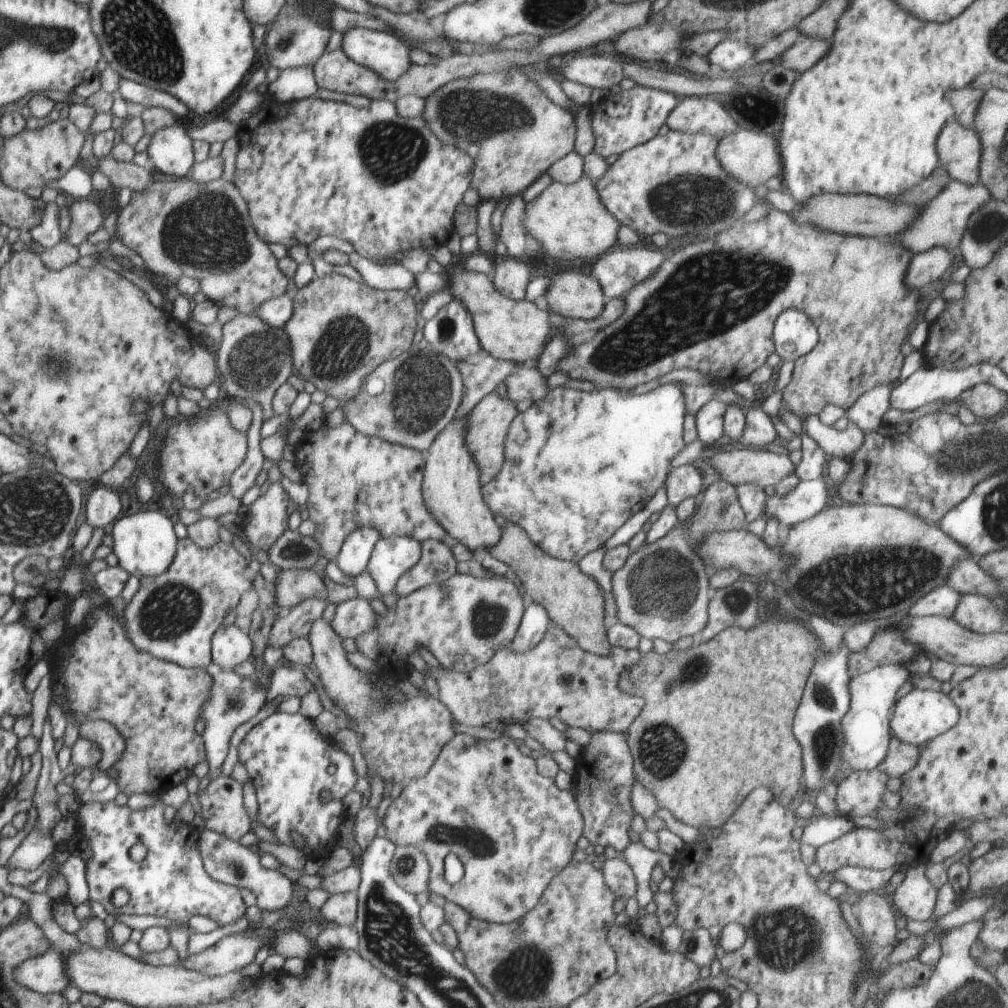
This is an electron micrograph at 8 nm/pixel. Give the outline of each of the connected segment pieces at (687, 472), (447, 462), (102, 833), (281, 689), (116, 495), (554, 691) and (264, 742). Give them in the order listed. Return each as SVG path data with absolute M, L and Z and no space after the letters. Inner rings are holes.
M682 465L669 471L665 479L664 490L668 505L677 507L687 498L695 498L704 486L703 476L691 465Z
M453 418L448 426L434 438L432 446L426 451L423 472L422 498L430 514L444 528L444 532L458 540L462 546L470 548L472 554L478 548L488 550L500 542L502 532L494 520L482 496L480 470L466 448L467 418Z
M161 794L156 795L156 804L154 804L154 806L150 806L150 808L144 808L144 810L130 810L127 805L120 806L120 804L116 804L114 800L111 800L110 802L92 802L92 804L83 804L80 806L80 810L76 812L77 834L80 836L80 838L82 838L82 840L86 840L88 848L90 848L90 852L92 852L92 854L90 854L90 860L88 860L88 864L85 868L85 876L89 886L88 900L92 900L93 902L100 902L108 914L138 914L138 916L148 916L148 914L151 914L152 916L162 916L162 918L170 918L176 921L184 920L185 922L187 922L189 918L192 918L192 916L200 915L214 920L214 922L216 922L220 927L238 921L244 916L247 908L247 906L244 904L244 901L242 901L239 887L234 885L227 885L226 883L220 882L217 879L210 878L210 876L206 874L207 870L205 869L205 865L201 859L201 847L198 847L198 852L196 852L196 840L198 840L198 834L200 832L197 831L197 835L194 838L190 838L190 834L192 834L192 829L194 828L192 823L176 825L174 822L166 822L166 818L164 818L164 802L162 802ZM138 842L141 842L146 847L147 855L141 862L134 862L134 860L130 858L129 853L130 849ZM120 888L129 892L129 903L121 907L116 907L111 901L112 894L114 893L114 890Z
M280 663L273 673L264 706L271 703L276 696L304 698L310 690L314 690L314 686L304 675L301 668L297 666L288 666L286 668Z
M98 486L86 499L86 523L92 528L105 528L115 522L120 510L120 491Z
M555 627L547 630L542 642L532 650L516 654L508 645L500 648L485 665L473 667L470 672L452 672L443 666L440 670L428 668L424 675L425 692L441 700L453 718L464 726L484 726L492 720L525 724L534 718L550 719L557 716L567 726L582 728L590 733L606 730L626 733L634 718L642 712L645 701L637 695L621 691L618 688L618 678L621 678L624 670L630 669L630 666L636 665L640 660L641 653L637 648L613 646L608 656L585 651L568 634Z
M275 712L264 718L244 736L238 752L256 791L257 820L274 833L276 845L294 846L308 858L326 860L344 820L343 799L352 795L358 780L350 755L338 748L334 740L322 736L313 721L299 712ZM323 790L331 793L327 802L322 802ZM292 832L301 835L307 846L294 843Z

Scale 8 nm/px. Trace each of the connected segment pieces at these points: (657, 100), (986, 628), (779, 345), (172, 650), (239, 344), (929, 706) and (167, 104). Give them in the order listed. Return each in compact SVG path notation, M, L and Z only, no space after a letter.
M636 84L632 89L622 90L614 96L608 94L597 103L590 104L589 113L594 133L593 151L608 158L652 140L660 132L679 98L669 91Z
M972 594L963 595L960 598L960 602L958 602L956 610L954 610L954 615L950 616L950 618L956 619L960 626L964 626L964 628L968 628L972 632L994 633L999 632L1000 628L1004 626L1004 620L1006 620L1007 615L1006 612L994 606L992 598Z
M784 310L775 320L772 332L772 349L782 362L797 361L818 344L816 326L804 311Z
M188 537L178 539L178 552L173 564L160 576L141 576L140 588L134 598L127 603L124 611L126 634L138 650L144 650L156 658L173 662L186 668L207 669L213 660L213 640L217 631L226 626L226 618L246 602L246 594L256 590L262 581L254 580L250 574L250 554L218 541L212 548L198 548Z
M236 314L222 319L222 339L218 343L218 370L226 379L230 397L252 398L260 404L263 422L274 417L273 397L292 374L291 344L283 328L268 326L256 314Z
M913 689L895 704L892 717L889 718L889 727L891 734L898 740L918 747L950 730L959 718L960 711L947 694L930 689Z
M121 78L120 82L118 82L118 92L123 96L122 102L128 100L141 104L145 108L165 108L170 110L180 121L183 121L188 114L187 106L180 99L163 90L156 90L144 86L144 84L136 84L132 80Z

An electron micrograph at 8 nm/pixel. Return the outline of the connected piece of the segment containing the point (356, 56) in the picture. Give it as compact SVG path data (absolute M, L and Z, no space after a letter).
M354 27L344 32L342 52L390 82L398 80L411 65L409 46L386 31Z

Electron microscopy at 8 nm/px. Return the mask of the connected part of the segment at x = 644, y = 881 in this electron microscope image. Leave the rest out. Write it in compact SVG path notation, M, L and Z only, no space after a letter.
M641 841L631 842L626 850L622 851L622 858L628 863L636 877L636 902L643 910L655 898L650 889L650 879L653 876L654 867L658 863L659 851L646 848Z

